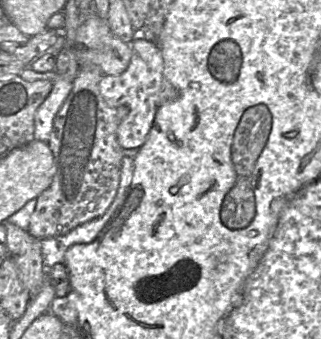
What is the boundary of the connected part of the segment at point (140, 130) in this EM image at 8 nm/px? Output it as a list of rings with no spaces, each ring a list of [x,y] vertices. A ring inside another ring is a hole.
[[[137,39],[130,43],[131,61],[119,75],[105,75],[98,84],[105,102],[111,107],[126,106],[128,114],[122,119],[117,130],[117,140],[122,149],[139,149],[145,142],[157,109],[174,100],[178,93],[164,77],[164,61],[155,41]]]

